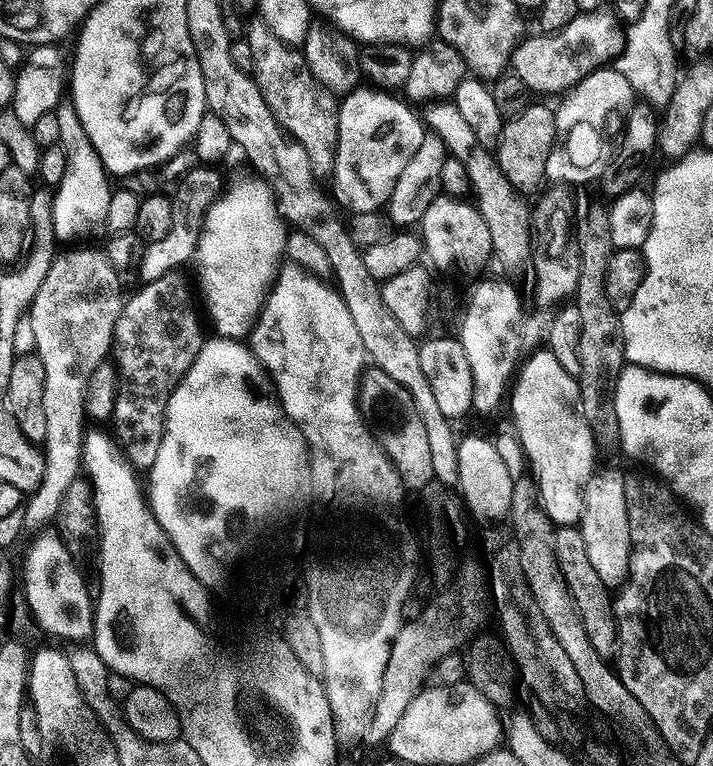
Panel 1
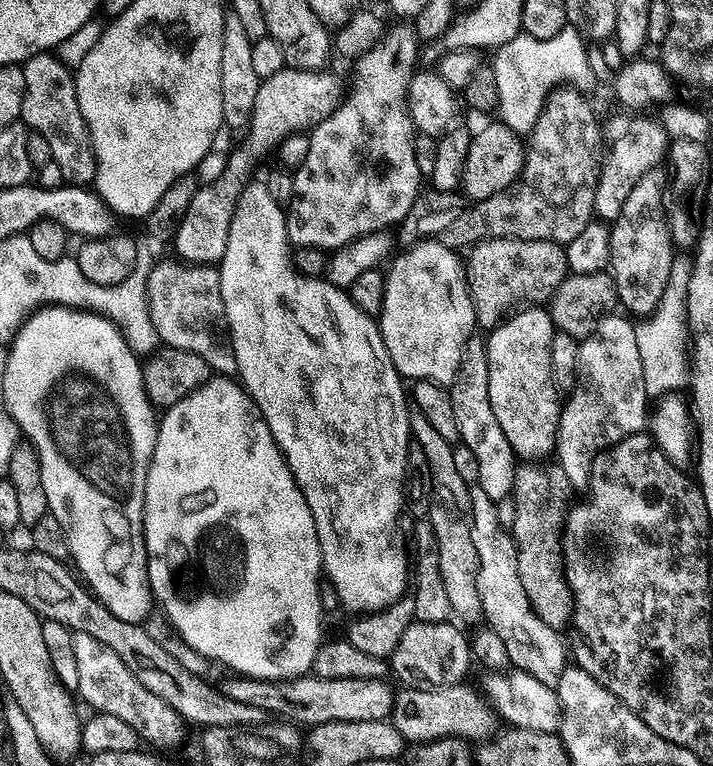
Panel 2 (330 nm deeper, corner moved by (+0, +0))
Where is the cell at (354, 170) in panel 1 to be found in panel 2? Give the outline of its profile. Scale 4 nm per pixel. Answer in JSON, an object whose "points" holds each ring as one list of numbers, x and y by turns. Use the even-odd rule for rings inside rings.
{"points":[[396,22,366,55,355,61,358,85,345,95,330,118,311,129,308,136,310,150,306,150,306,158,292,177,294,195,286,205,289,245,297,249,335,250,351,240,395,229,406,214,410,214,410,206,414,206,416,197,422,192,422,175,415,158,416,136,407,102,408,87,418,68,416,59,420,56,420,47,422,41,415,27,408,22]]}

